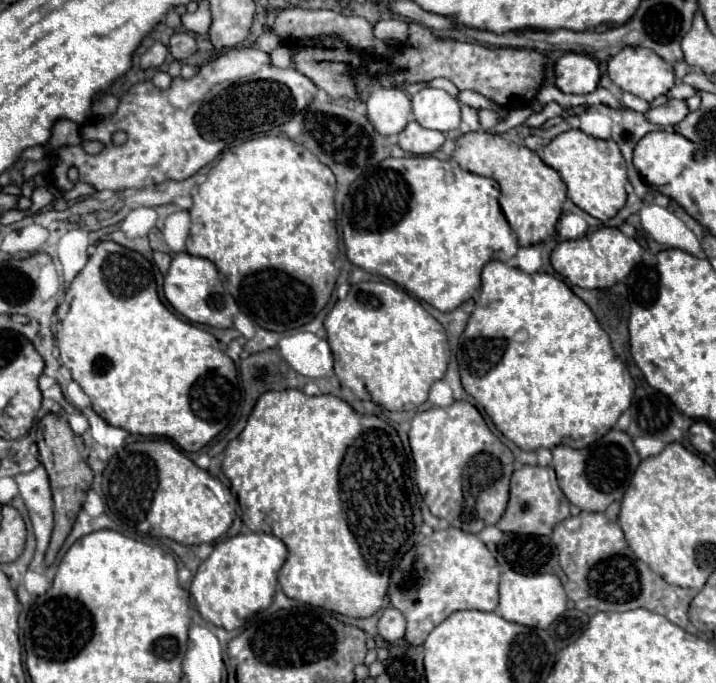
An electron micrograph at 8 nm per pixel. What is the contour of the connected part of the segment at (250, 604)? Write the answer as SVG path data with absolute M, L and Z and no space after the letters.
M244 533L218 541L212 555L200 563L190 587L200 615L216 627L238 629L248 615L268 609L286 553L286 545L268 533Z

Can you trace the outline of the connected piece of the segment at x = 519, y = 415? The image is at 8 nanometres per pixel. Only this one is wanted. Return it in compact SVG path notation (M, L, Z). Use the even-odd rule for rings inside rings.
M490 261L482 269L480 299L476 303L474 313L470 315L470 321L468 321L464 333L460 335L460 347L458 347L456 359L458 359L458 365L460 365L462 385L464 385L466 393L470 393L484 407L484 411L490 415L490 419L494 421L498 431L524 451L536 451L540 447L552 449L556 445L568 445L568 447L574 447L574 449L582 449L584 445L590 445L592 441L600 439L604 433L608 433L608 429L612 429L616 425L618 417L630 407L630 401L632 401L632 395L634 395L634 381L630 377L630 371L616 357L616 353L610 345L608 333L598 325L598 321L596 321L594 313L588 309L588 305L580 297L576 297L562 279L558 279L554 275L548 275L544 271L528 275L528 273L524 273L516 267L510 267L502 261Z

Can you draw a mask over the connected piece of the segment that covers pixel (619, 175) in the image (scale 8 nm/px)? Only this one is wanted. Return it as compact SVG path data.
M570 129L554 137L542 151L542 161L554 167L568 187L568 199L592 217L606 221L614 217L626 203L626 163L618 145L608 139L596 139L580 129Z

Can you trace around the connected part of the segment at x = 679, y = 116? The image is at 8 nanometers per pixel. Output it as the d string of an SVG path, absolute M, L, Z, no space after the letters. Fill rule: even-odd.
M668 101L666 105L662 107L656 107L656 109L650 109L644 117L648 121L652 121L654 125L676 125L680 123L688 113L688 107L684 101Z

